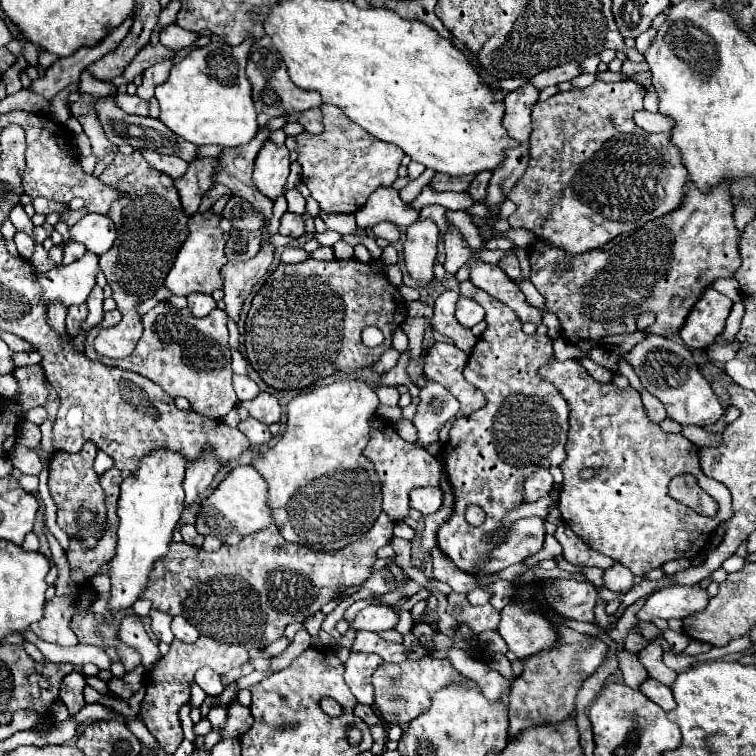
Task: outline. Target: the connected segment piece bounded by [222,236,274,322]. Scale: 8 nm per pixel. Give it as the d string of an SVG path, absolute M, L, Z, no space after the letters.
M266 236L262 242L262 250L256 258L248 262L236 262L236 264L228 262L222 268L224 304L226 304L226 314L230 320L238 322L244 300L248 298L254 284L268 272L268 266L272 264L272 252L274 252L274 246L270 244L270 238Z

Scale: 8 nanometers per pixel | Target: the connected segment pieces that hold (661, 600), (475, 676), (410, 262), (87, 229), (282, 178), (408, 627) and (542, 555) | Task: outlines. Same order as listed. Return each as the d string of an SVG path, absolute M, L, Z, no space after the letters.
M668 586L654 592L646 604L638 610L636 618L648 622L652 618L686 618L696 612L704 612L708 606L708 590L702 586Z
M452 650L450 662L462 676L472 678L490 700L498 700L500 694L512 686L512 680L506 680L500 672L492 670L484 662L474 662L472 658L466 656L464 650Z
M416 220L406 230L404 242L404 258L410 276L418 282L430 282L434 278L434 260L436 260L436 244L438 244L438 226L430 220Z
M86 214L70 228L70 236L82 242L90 252L102 256L116 240L116 226L106 214Z
M266 140L256 156L252 176L254 184L260 188L262 194L274 200L278 194L282 194L288 172L290 172L290 150L286 146L276 146L272 140Z
M399 611L399 621L395 626L395 630L400 632L402 635L410 633L413 629L413 620L409 611Z
M546 534L544 548L542 548L538 554L526 558L524 564L526 564L526 566L534 566L534 564L538 564L538 562L542 562L542 560L546 560L546 558L554 558L554 556L560 556L560 554L562 554L562 546L558 544L558 540L556 540L554 536L550 536L550 534Z

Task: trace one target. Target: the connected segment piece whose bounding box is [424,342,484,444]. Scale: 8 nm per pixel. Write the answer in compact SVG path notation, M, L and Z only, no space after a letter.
M446 342L432 344L424 360L424 374L430 380L442 384L446 390L450 390L450 394L454 394L460 402L460 412L454 419L446 422L444 428L440 430L442 444L448 442L449 432L455 419L468 416L476 412L480 406L484 406L484 394L480 394L480 390L474 390L474 386L468 384L462 376L466 360L468 360L468 354L464 354L454 344L446 344Z

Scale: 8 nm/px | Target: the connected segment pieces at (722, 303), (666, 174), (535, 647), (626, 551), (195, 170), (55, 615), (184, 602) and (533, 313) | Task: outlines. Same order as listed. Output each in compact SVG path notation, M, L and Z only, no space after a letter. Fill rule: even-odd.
M714 288L704 290L700 302L692 308L686 324L680 330L680 338L688 348L706 350L716 342L716 336L722 334L726 318L732 310L732 300Z
M594 82L592 86L584 88L584 90L570 90L570 92L558 92L552 98L548 98L546 102L536 102L534 110L532 110L532 122L534 122L534 130L530 134L530 166L526 168L524 176L520 178L520 182L512 188L512 192L508 194L508 200L512 200L516 204L514 214L508 218L510 228L524 228L534 232L538 238L544 238L548 242L552 242L554 246L562 248L568 254L582 254L588 250L596 250L602 248L606 242L610 242L612 238L616 238L618 234L624 232L632 232L640 226L644 226L646 222L654 220L654 218L662 218L666 214L670 214L672 210L676 210L680 206L680 202L684 200L684 186L686 186L686 170L680 162L680 152L678 148L670 142L668 134L650 134L640 130L634 122L632 122L632 114L636 110L642 110L642 100L644 100L644 86L636 84L636 82L614 82L614 84L606 84L606 82Z
M518 596L500 610L498 632L506 640L508 650L518 658L528 658L558 642L556 626L548 624L536 608L530 608L530 604L522 602Z
M576 360L552 362L540 370L540 376L552 382L558 392L564 396L570 408L570 430L566 454L568 458L560 464L564 477L564 490L560 494L558 510L562 520L572 528L576 536L580 536L590 548L614 558L624 564L632 574L642 576L652 568L660 568L662 564L676 558L696 558L710 542L716 526L732 516L731 494L722 483L708 478L700 470L698 450L686 440L682 434L664 434L658 424L648 420L648 414L642 406L640 394L634 388L618 390L612 384L596 382ZM594 468L596 478L580 480L580 470ZM680 474L694 474L698 485L718 502L718 518L704 518L694 514L684 504L676 502L668 496L668 482Z
M204 158L204 160L194 160L190 162L186 174L182 178L174 180L174 186L178 190L182 208L188 216L194 216L198 212L202 194L214 184L212 178L212 170L216 168L216 160L214 158Z
M54 596L46 608L40 622L32 624L30 630L52 644L58 646L76 646L78 638L70 628L70 618L74 616L74 598L72 596Z
M380 514L360 542L336 552L312 552L288 544L274 524L244 536L236 546L222 544L216 552L170 542L168 554L154 562L142 598L150 598L156 610L186 618L202 636L262 650L282 638L288 624L304 622L318 612L336 596L336 590L342 594L348 586L366 582L376 562L376 550L390 542L392 528L392 520Z
M472 262L470 264L470 282L474 286L486 290L490 296L498 298L506 306L510 306L522 322L542 324L542 310L530 306L526 302L524 294L520 292L518 284L512 278L508 278L496 264Z

